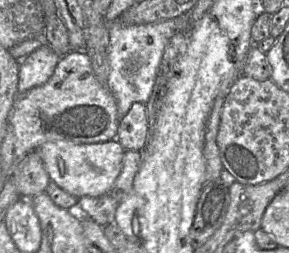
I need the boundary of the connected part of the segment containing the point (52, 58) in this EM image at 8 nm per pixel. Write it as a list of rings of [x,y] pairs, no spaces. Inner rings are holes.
[[[44,43],[19,61],[18,94],[45,84],[52,76],[61,56]]]

